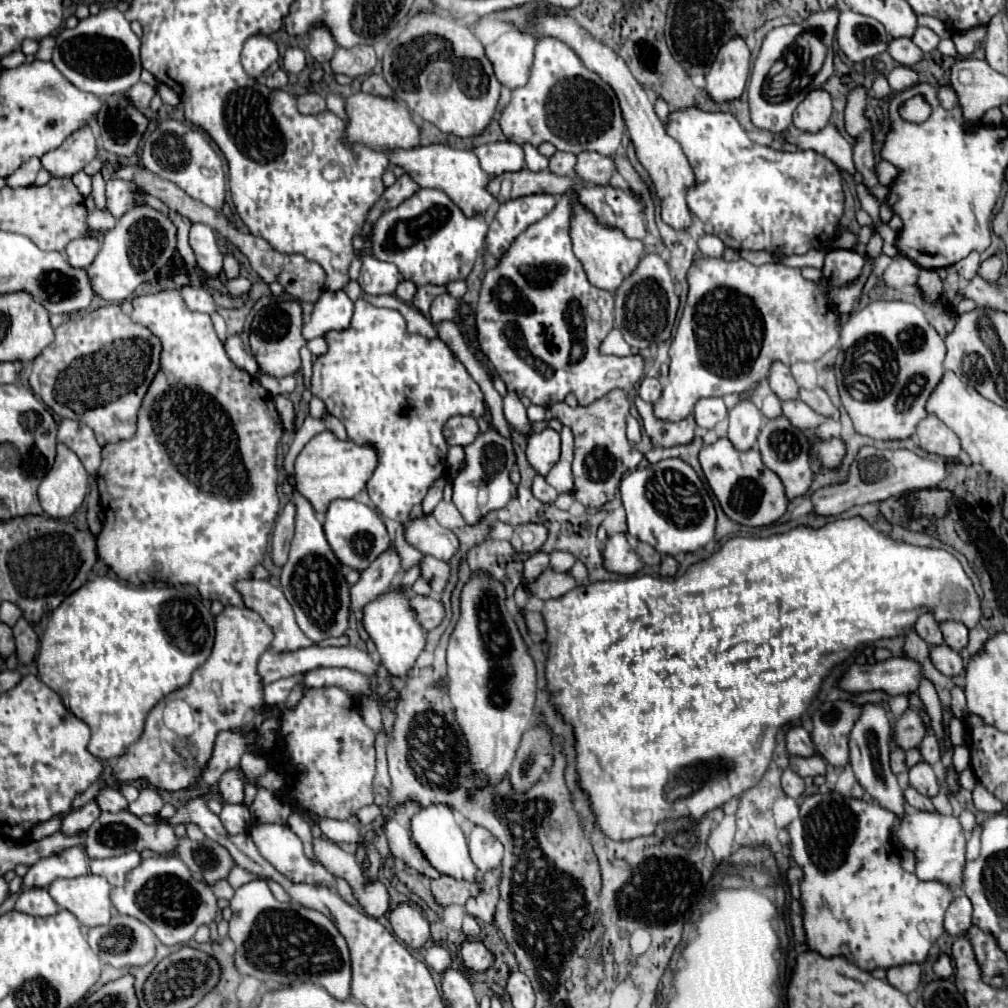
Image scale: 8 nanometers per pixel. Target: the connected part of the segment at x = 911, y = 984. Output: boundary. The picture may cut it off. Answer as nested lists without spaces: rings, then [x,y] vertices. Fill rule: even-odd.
[[[902,964],[902,966],[892,966],[888,970],[888,982],[898,988],[900,992],[908,994],[914,992],[920,984],[920,966],[918,964]]]

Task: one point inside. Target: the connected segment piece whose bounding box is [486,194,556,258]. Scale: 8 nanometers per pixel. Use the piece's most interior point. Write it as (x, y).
(514, 216)

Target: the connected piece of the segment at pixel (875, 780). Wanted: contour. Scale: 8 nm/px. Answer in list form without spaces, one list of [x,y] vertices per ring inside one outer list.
[[[866,704],[862,708],[860,720],[856,722],[856,726],[850,734],[850,766],[856,774],[858,784],[866,790],[866,794],[870,794],[884,810],[892,812],[896,816],[896,820],[902,820],[904,812],[906,812],[906,800],[904,800],[902,788],[900,788],[900,784],[888,764],[890,730],[892,730],[892,722],[890,722],[888,712],[882,706]]]

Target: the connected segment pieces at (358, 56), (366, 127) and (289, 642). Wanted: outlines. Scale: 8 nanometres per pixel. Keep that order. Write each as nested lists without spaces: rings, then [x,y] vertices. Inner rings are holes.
[[[360,44],[354,48],[338,48],[332,62],[332,72],[334,74],[346,74],[350,78],[370,74],[372,68],[376,66],[376,52],[368,44]]]
[[[358,92],[350,98],[346,98],[346,110],[350,116],[350,122],[346,126],[346,142],[362,142],[374,150],[390,152],[394,148],[414,148],[420,144],[420,134],[422,128],[414,120],[414,114],[410,108],[398,100],[398,98],[384,98],[384,96],[374,96],[366,92]]]
[[[244,580],[236,586],[244,596],[250,610],[258,612],[268,626],[274,630],[272,650],[298,650],[312,646],[314,642],[304,636],[294,620],[294,610],[284,598],[282,590],[272,586],[268,580]]]

